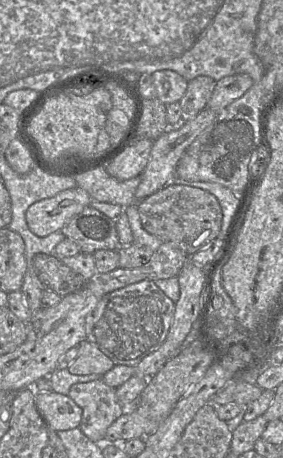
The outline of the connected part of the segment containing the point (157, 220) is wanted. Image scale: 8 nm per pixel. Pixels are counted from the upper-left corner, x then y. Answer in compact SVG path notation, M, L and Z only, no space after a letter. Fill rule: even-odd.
M169 185L137 203L143 228L182 250L188 258L205 249L220 233L222 209L218 199L205 190L184 185Z

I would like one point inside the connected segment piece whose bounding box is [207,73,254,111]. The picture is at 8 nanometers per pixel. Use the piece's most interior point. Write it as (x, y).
(227, 89)

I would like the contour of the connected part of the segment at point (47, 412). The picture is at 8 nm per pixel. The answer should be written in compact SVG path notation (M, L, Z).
M54 391L36 393L36 406L48 428L56 432L81 424L82 409L68 395Z

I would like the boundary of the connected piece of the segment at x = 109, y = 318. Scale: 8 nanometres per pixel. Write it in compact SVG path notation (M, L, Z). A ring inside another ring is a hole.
M143 280L104 295L88 315L86 340L95 344L115 365L135 367L165 342L175 303L152 280Z

